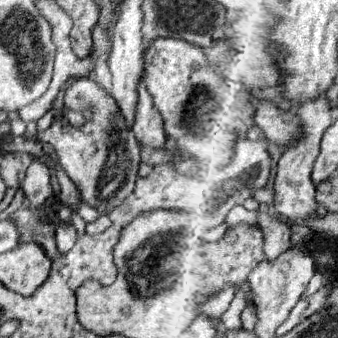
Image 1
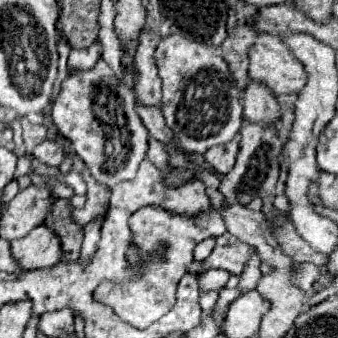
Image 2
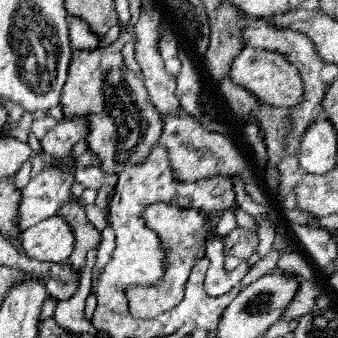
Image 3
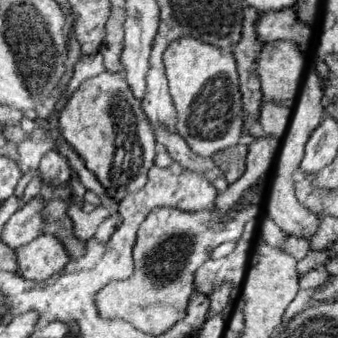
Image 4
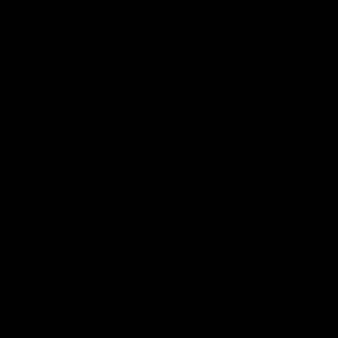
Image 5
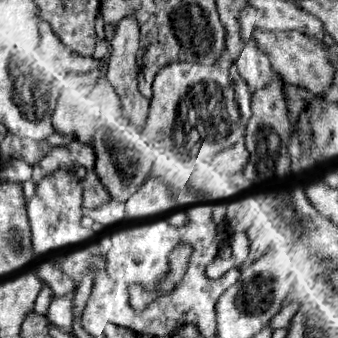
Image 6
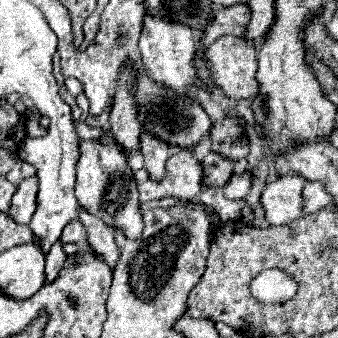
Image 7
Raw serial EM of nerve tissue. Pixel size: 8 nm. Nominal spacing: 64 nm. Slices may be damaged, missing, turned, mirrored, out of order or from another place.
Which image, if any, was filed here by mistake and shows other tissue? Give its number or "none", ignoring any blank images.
none

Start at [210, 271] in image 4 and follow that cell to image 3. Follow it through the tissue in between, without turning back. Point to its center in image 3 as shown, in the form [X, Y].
[241, 243]

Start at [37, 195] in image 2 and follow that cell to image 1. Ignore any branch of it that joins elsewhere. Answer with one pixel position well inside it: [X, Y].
[2, 238]

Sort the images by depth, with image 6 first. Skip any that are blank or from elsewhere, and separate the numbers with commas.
6, 3, 2, 4, 1, 7

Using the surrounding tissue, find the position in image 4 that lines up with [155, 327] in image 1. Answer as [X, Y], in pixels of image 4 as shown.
[166, 323]

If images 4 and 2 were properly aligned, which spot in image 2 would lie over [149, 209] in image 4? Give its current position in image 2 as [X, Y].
[136, 205]

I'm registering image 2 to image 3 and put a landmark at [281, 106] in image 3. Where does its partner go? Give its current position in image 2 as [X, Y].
[298, 94]

